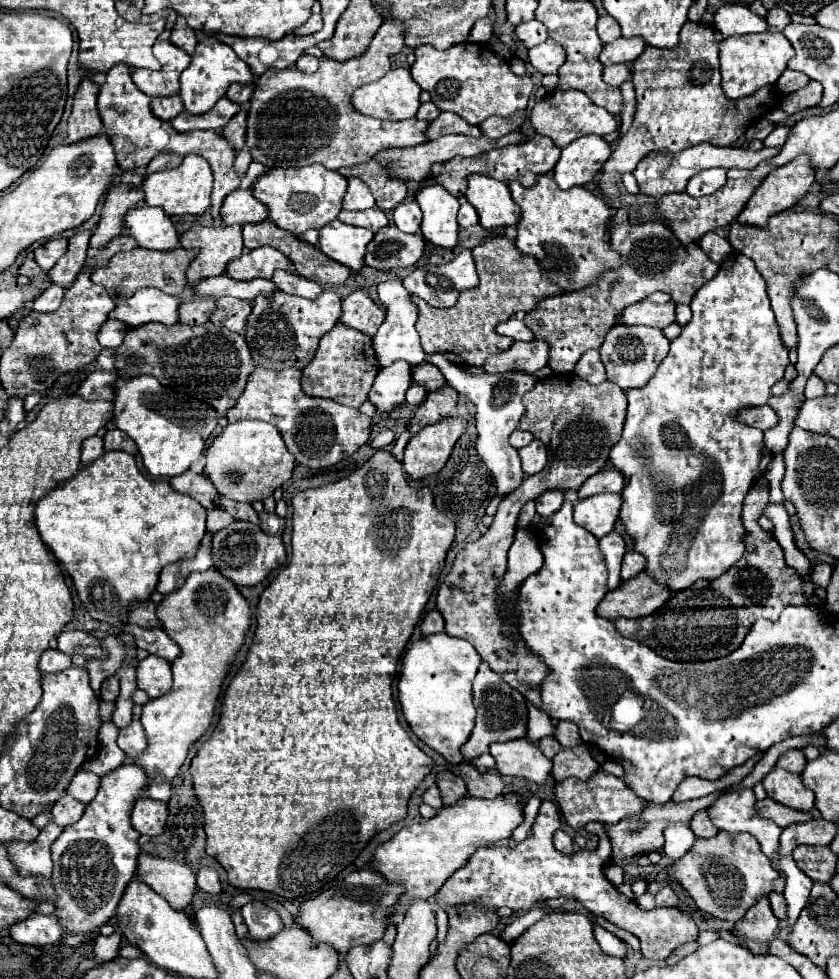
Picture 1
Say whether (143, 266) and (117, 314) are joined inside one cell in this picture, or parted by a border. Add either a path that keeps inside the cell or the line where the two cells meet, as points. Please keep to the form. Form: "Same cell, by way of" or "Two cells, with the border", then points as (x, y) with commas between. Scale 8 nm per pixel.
Two cells, with the border (117, 302), (127, 300), (137, 290), (148, 287), (158, 288), (165, 292), (165, 294), (180, 297)

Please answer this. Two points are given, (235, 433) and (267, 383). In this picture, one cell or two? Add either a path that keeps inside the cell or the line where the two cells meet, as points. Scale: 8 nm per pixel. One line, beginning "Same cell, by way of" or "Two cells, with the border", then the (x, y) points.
Two cells, with the border (230, 423), (240, 422), (241, 420), (258, 420), (277, 427), (289, 452), (295, 457), (296, 464)

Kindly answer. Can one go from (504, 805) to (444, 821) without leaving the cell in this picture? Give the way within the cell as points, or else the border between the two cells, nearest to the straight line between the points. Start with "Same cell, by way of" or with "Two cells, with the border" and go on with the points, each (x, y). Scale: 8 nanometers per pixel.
Same cell, by way of (475, 817)

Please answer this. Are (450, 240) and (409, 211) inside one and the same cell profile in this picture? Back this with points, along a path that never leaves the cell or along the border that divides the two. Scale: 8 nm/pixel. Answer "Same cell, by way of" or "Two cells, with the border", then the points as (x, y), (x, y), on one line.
Two cells, with the border (416, 199), (419, 208), (421, 208), (422, 210), (422, 224), (420, 227), (420, 233)

